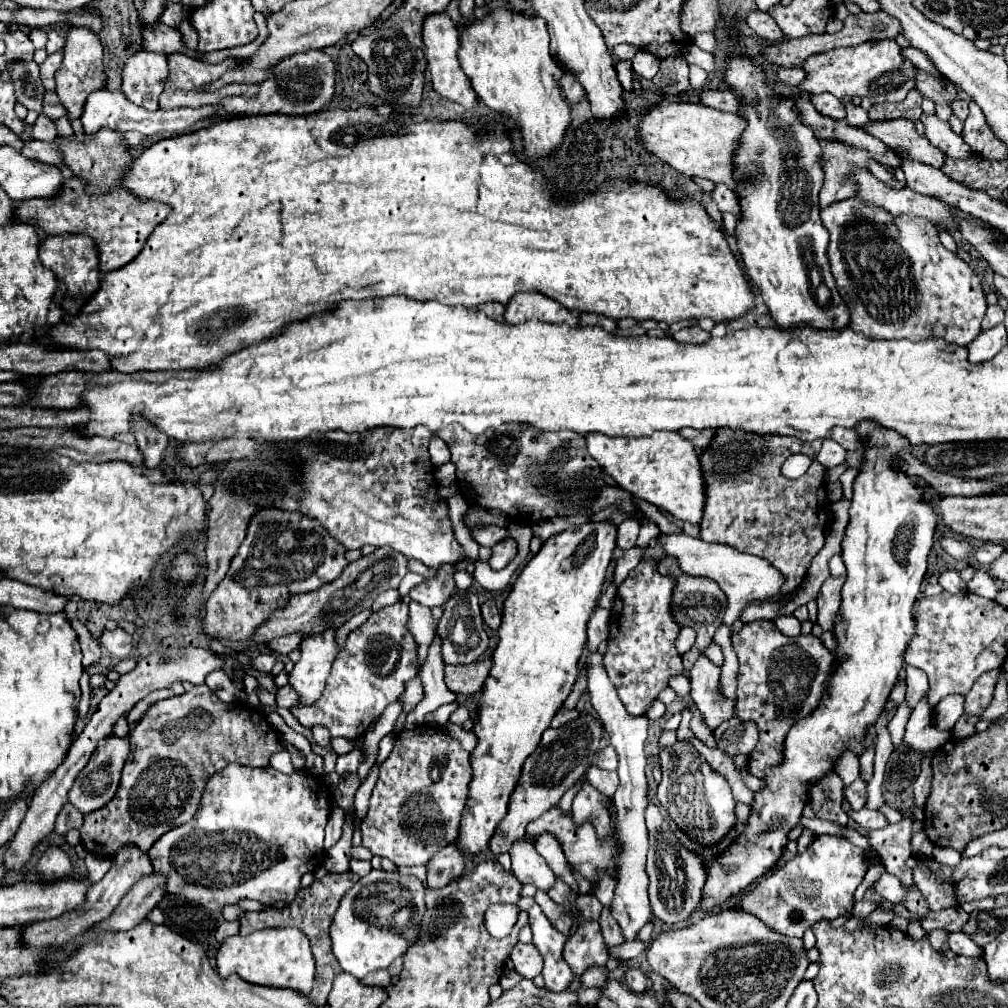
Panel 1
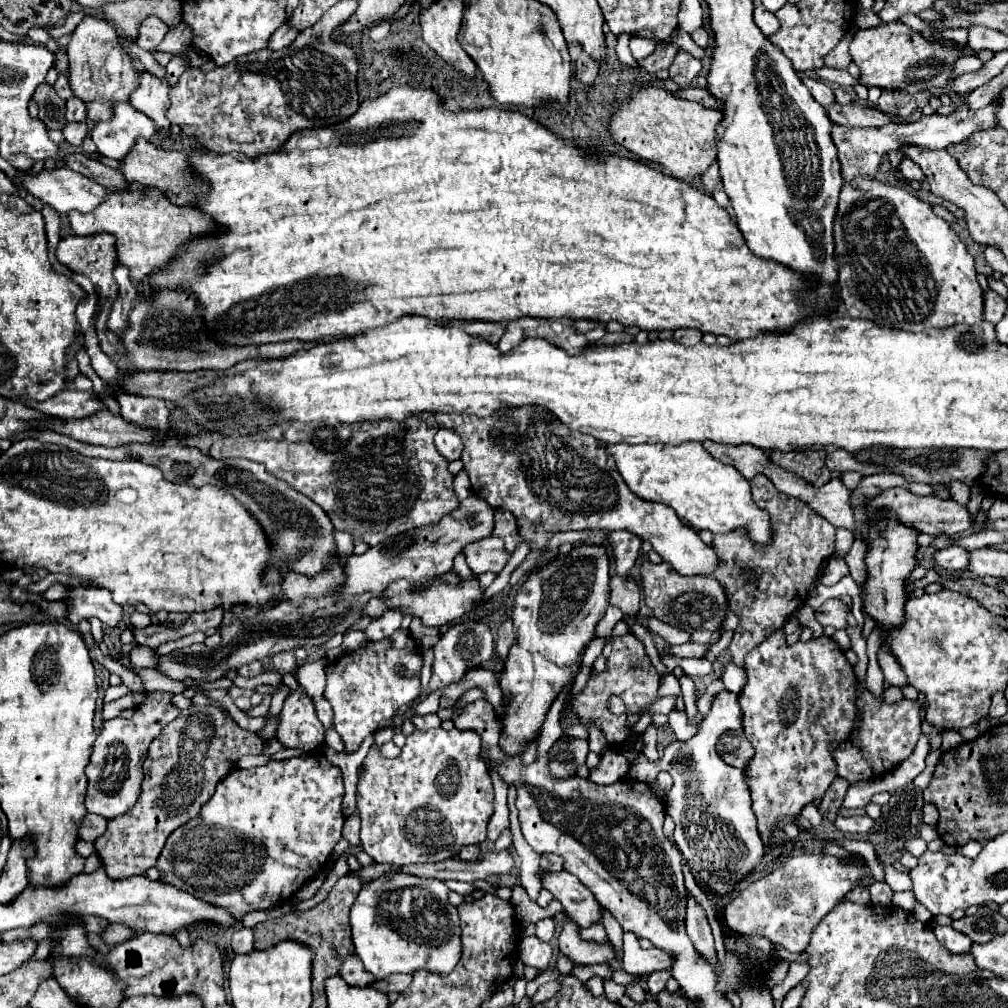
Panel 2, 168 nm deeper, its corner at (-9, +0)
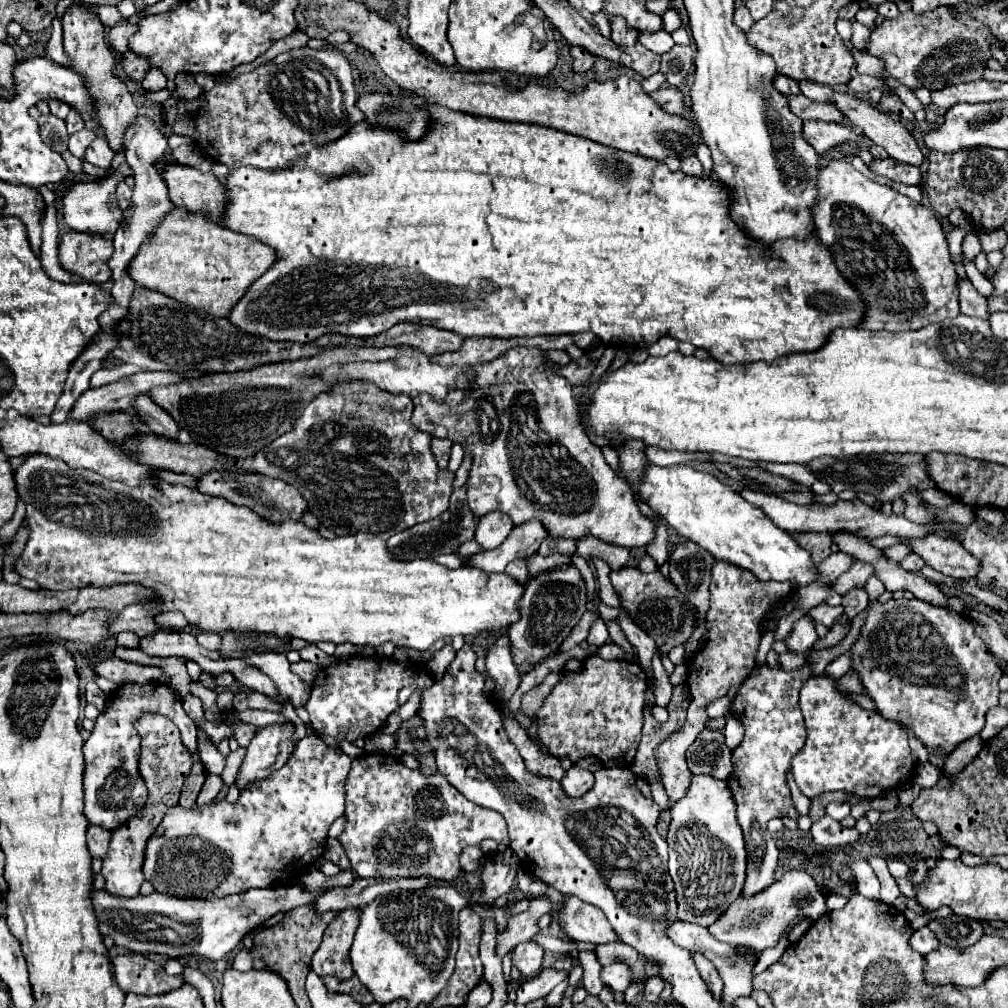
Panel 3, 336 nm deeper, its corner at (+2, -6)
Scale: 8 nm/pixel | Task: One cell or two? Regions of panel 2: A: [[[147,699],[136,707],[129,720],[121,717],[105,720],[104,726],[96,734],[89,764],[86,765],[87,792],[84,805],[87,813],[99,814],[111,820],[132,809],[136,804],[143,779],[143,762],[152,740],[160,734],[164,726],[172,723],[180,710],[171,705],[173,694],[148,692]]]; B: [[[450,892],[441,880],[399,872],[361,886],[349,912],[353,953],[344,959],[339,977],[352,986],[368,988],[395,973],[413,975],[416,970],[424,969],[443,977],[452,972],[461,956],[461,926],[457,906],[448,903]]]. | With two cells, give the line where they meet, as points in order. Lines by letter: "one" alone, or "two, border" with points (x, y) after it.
A: one
B: two, border (353, 953), (356, 954), (363, 967), (377, 980)

